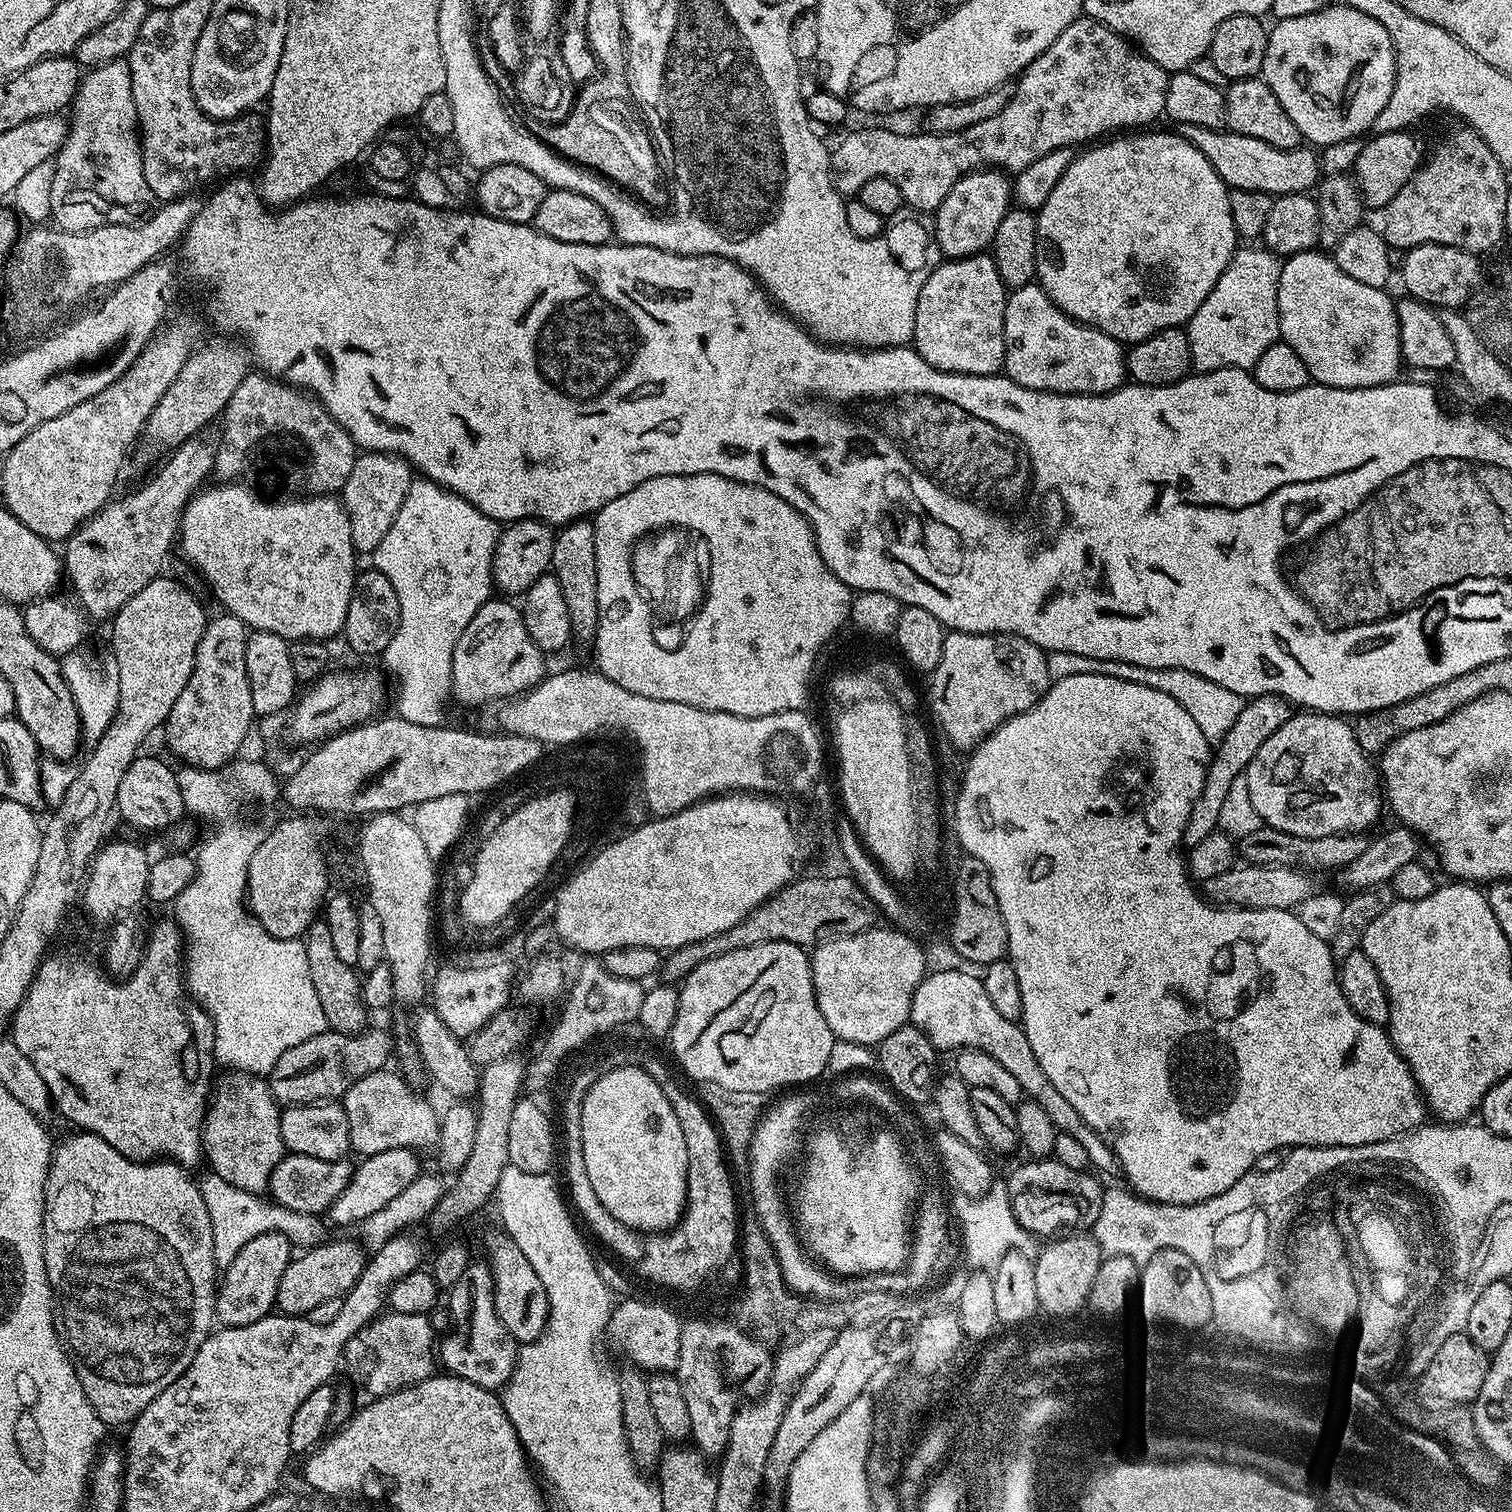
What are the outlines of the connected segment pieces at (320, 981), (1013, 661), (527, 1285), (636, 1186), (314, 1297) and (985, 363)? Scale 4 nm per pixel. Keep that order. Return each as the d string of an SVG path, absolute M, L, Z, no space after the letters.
M323 918L313 920L303 941L306 946L306 962L310 962L310 982L314 982L314 990L318 993L318 1002L322 1002L322 1014L326 1014L329 1029L349 1034L365 1031L370 1012L360 996L362 980L353 965L338 958L338 953L334 951L334 941L330 939L330 926L326 926Z
M949 631L944 638L942 658L930 673L932 685L928 688L928 700L932 703L932 716L940 723L942 731L956 748L971 750L985 740L1004 721L1030 710L1048 693L1050 677L1048 657L1044 649L1021 636L1005 632L970 634Z
M497 1230L497 1232L490 1233L485 1238L484 1244L488 1247L486 1263L492 1272L494 1282L492 1291L494 1310L498 1310L498 1318L502 1318L502 1326L506 1326L506 1330L510 1330L517 1345L535 1344L536 1339L542 1334L548 1318L548 1299L546 1298L546 1286L542 1286L542 1278L538 1278L538 1274L534 1274L534 1266L530 1266L526 1254L522 1254L522 1250L518 1250L518 1242L514 1242L507 1232Z
M625 1066L600 1076L582 1102L580 1141L586 1178L598 1194L598 1202L618 1222L641 1234L664 1234L677 1227L687 1202L686 1138L666 1094L650 1074L639 1066Z
M355 1239L330 1240L293 1255L286 1266L286 1274L282 1274L282 1282L278 1282L276 1294L276 1308L283 1315L305 1315L314 1306L321 1306L322 1302L344 1297L354 1282L358 1282L366 1263L365 1249Z
M981 254L967 256L961 260L945 259L926 278L926 286L918 294L918 310L916 311L916 334L914 347L918 355L930 366L940 372L957 372L958 374L970 374L971 376L995 376L1004 367L1004 315L1006 314L1006 302L1008 301L1009 289L1005 288L1002 278L998 274L998 266L991 255Z

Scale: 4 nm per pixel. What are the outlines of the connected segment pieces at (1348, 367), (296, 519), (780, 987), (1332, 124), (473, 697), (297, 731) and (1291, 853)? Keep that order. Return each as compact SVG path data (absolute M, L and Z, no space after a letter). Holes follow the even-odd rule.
M1313 250L1310 252L1299 252L1287 257L1280 265L1280 277L1278 278L1278 322L1280 323L1280 340L1306 362L1306 370L1309 377L1315 383L1325 384L1331 388L1373 388L1379 384L1391 384L1397 379L1396 376L1402 369L1402 357L1400 355L1400 327L1396 318L1396 306L1393 297L1388 297L1389 293L1382 288L1366 286L1363 282L1358 282L1350 278L1350 274L1342 274L1342 270L1336 264L1335 259L1327 251Z
M220 482L217 488L205 487L192 496L184 508L184 514L180 520L178 535L178 548L184 551L184 556L204 575L206 583L212 587L214 595L220 599L220 604L225 613L238 617L249 629L257 632L273 632L286 641L293 640L323 640L331 641L331 636L341 635L346 614L352 597L352 587L358 575L356 559L358 553L352 546L350 538L350 518L346 514L343 503L335 495L309 496L301 495L301 500L263 500L256 492L251 492L244 482Z
M766 942L765 944L759 944L758 946L746 946L742 950L734 950L733 952L727 952L722 954L718 958L710 958L706 962L702 962L702 966L698 966L685 980L679 985L678 991L680 997L678 998L678 1014L674 1018L674 1026L672 1027L672 1035L670 1037L670 1043L672 1043L672 1052L676 1055L676 1060L680 1063L680 1068L689 1076L690 1079L696 1080L700 1084L717 1084L722 1086L726 1090L734 1090L735 1092L759 1092L761 1094L769 1094L775 1088L784 1088L780 1090L788 1090L793 1086L808 1086L823 1073L827 1073L828 1063L830 1062L831 1046L834 1041L830 1026L826 1026L826 1018L822 1018L822 1010L818 1010L818 1002L816 1001L816 995L814 994L814 982L812 981L812 964L810 956L807 951L799 944L791 944L790 942Z
M1342 2L1329 3L1321 12L1302 14L1302 18L1276 20L1273 25L1262 79L1274 90L1274 98L1282 102L1282 110L1290 114L1301 137L1312 146L1363 137L1394 94L1395 50L1386 27Z
M490 598L470 618L462 638L454 646L452 696L460 704L491 705L505 698L522 696L539 684L546 675L545 653L530 638L524 613L511 599Z
M336 672L325 674L311 685L308 693L301 695L291 709L290 730L292 736L302 743L311 745L323 742L329 736L336 735L346 728L354 728L375 717L384 704L384 680L386 676L380 672ZM296 708L296 709L295 709ZM377 711L377 712L376 712ZM311 740L316 740L312 741Z
M1262 826L1258 830L1254 830L1254 834L1246 834L1239 837L1238 852L1250 864L1303 868L1316 873L1322 868L1343 869L1345 864L1349 864L1354 858L1358 858L1358 854L1362 854L1366 850L1368 842L1369 837L1364 834L1327 836L1326 838L1302 838L1294 834L1286 834L1277 828Z

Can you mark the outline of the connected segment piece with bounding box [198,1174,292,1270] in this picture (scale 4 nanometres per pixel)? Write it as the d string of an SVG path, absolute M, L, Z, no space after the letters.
M211 1174L199 1177L200 1193L202 1202L206 1202L206 1214L210 1216L210 1230L214 1240L214 1262L217 1269L223 1270L234 1262L234 1254L250 1242L250 1238L258 1238L258 1234L277 1232L284 1236L286 1230L286 1216L292 1211L288 1208L281 1208L275 1202L269 1202L261 1195L254 1192L247 1192L238 1186L230 1186L226 1178L218 1178Z

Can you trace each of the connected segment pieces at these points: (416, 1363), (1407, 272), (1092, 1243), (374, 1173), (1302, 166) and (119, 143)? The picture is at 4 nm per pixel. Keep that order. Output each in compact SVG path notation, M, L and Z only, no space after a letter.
M388 1310L371 1320L361 1332L356 1333L354 1338L350 1338L350 1342L344 1347L342 1364L345 1369L348 1367L353 1382L361 1384L369 1392L369 1397L388 1396L400 1388L408 1388L433 1375L434 1340L432 1344L432 1339L434 1339L434 1333L427 1315L398 1314Z
M1424 243L1422 246L1407 249L1403 256L1402 282L1408 290L1407 295L1429 307L1459 309L1481 287L1481 259L1475 253L1442 246L1440 243Z
M1068 1234L1052 1241L1049 1241L1048 1246L1044 1247L1039 1256L1034 1260L1034 1279L1036 1287L1036 1296L1038 1308L1043 1312L1060 1316L1074 1312L1080 1308L1084 1308L1088 1296L1089 1288L1093 1284L1094 1276L1098 1272L1098 1266L1104 1257L1104 1253L1100 1249L1097 1241L1088 1234L1085 1236L1074 1236L1078 1234Z
M399 1148L398 1150L382 1150L382 1154L365 1156L355 1165L350 1182L342 1194L334 1201L328 1209L326 1216L329 1221L336 1224L359 1225L361 1220L365 1220L377 1210L382 1210L382 1206L387 1206L393 1198L398 1198L410 1182L414 1182L416 1177L421 1175L420 1160L415 1151L410 1148Z
M1189 124L1179 125L1178 134L1183 140L1189 140L1194 146L1198 146L1202 154L1206 154L1206 162L1214 166L1229 189L1258 190L1275 198L1291 192L1315 189L1322 176L1319 155L1308 146L1282 150L1266 142L1258 142L1258 138L1246 138L1246 134Z
M127 59L106 62L91 69L81 79L76 99L70 105L71 112L68 136L54 157L56 169L54 186L50 189L51 223L61 232L89 232L111 224L139 224L141 220L148 219L157 198L150 186L146 186L146 174L142 170L140 133Z

